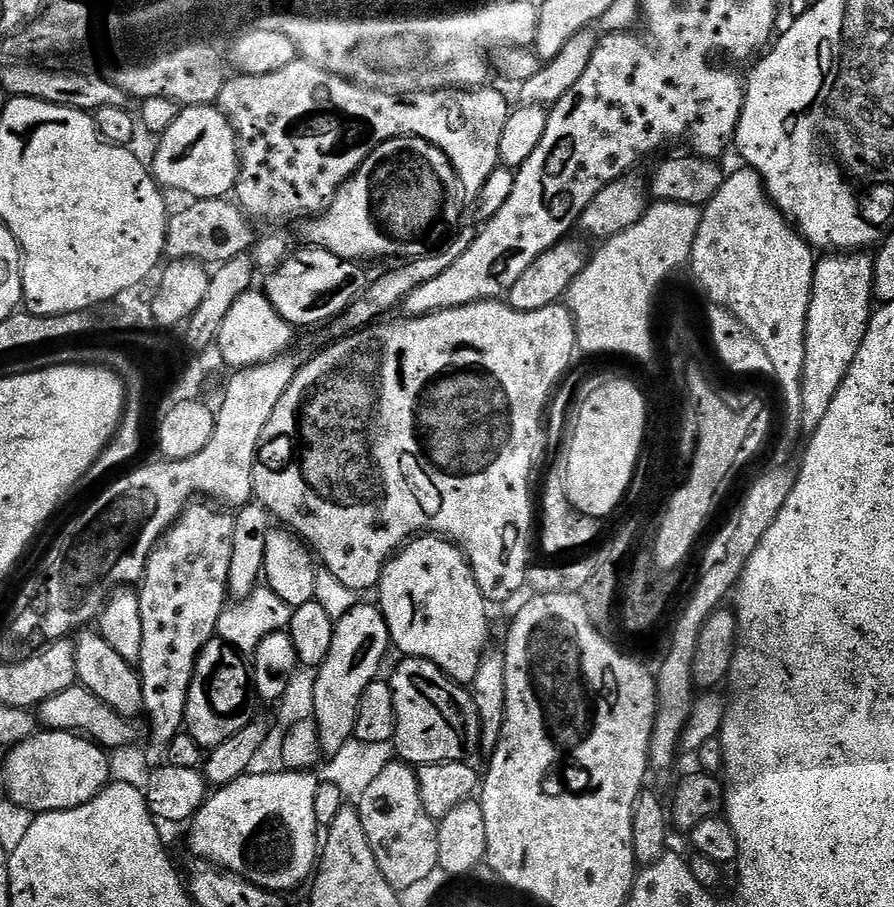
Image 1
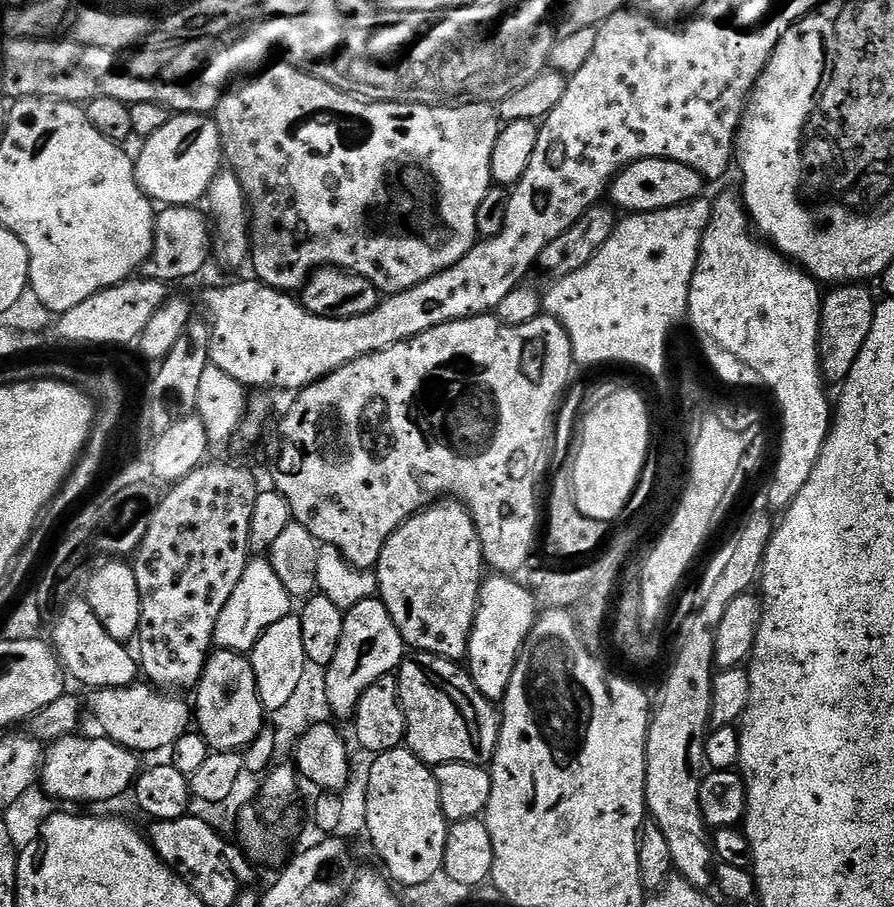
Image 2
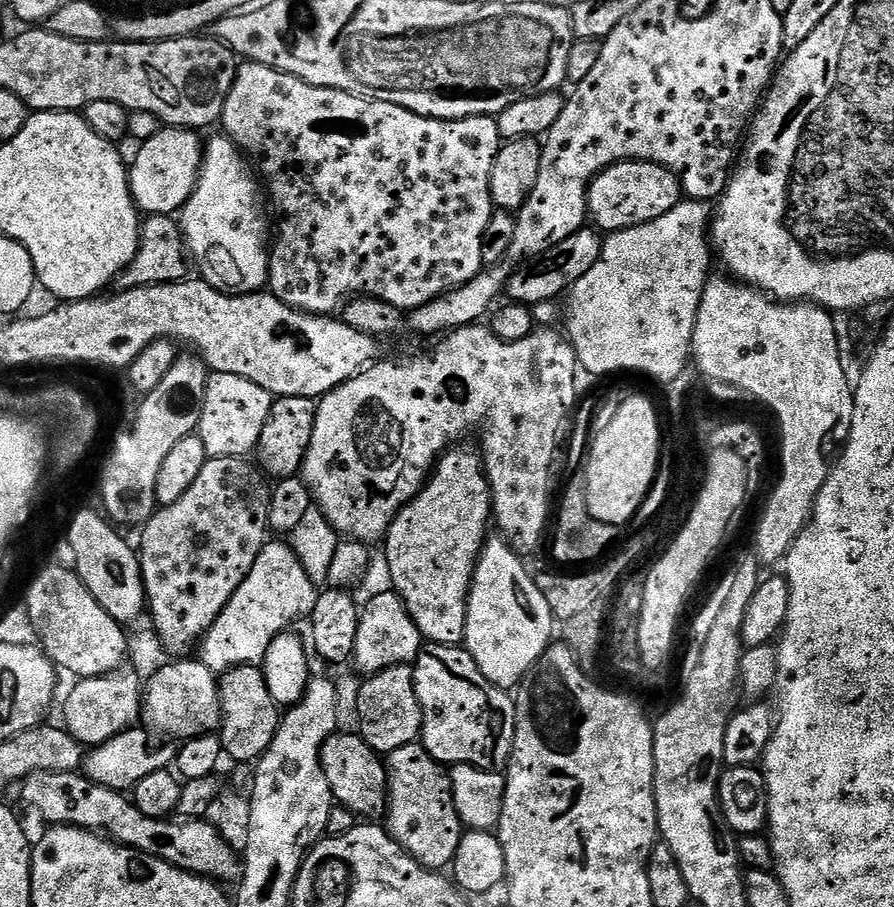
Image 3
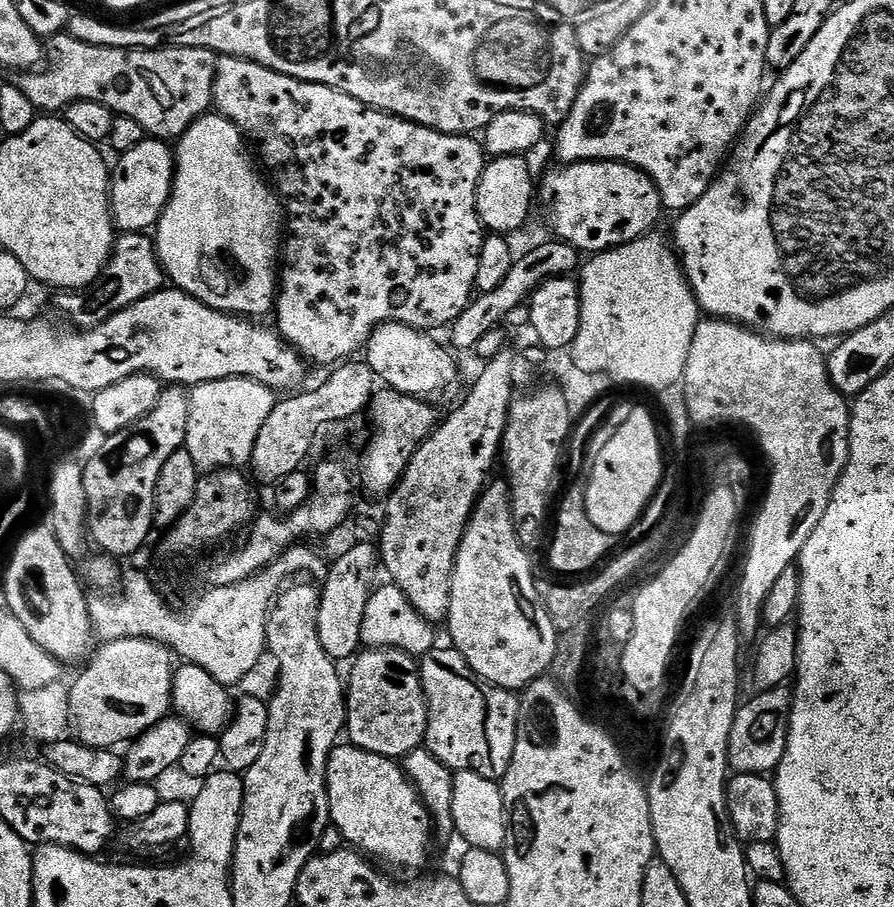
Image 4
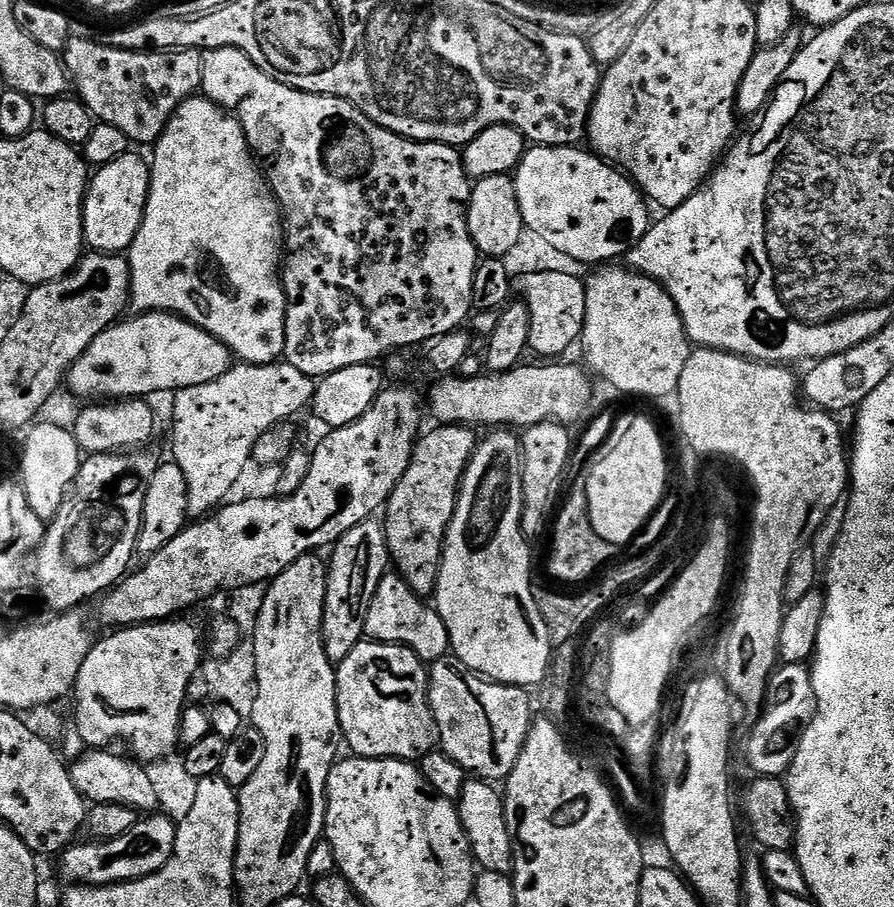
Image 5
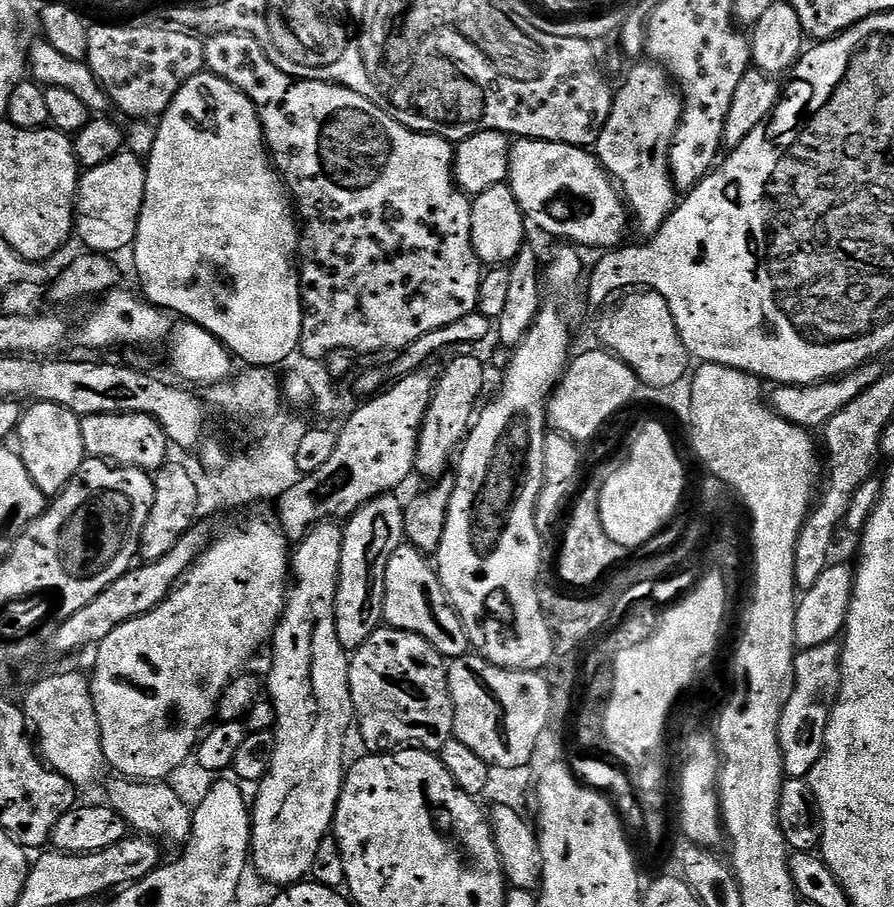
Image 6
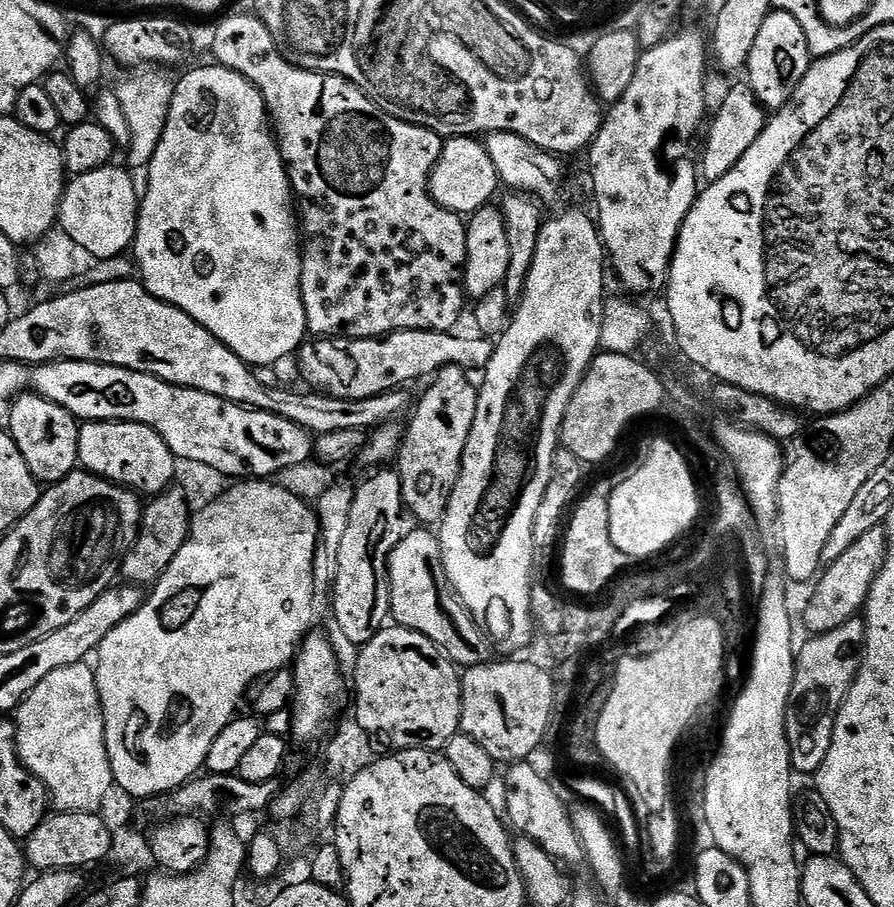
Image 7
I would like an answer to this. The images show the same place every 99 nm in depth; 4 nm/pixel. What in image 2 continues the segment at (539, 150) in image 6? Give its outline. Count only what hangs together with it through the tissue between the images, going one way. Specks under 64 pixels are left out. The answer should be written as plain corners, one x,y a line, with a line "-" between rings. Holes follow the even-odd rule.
651,156
633,164
627,164
613,179
610,185
610,197
612,196
613,200
611,203
624,214
657,212
667,208
677,208
691,200
701,199
705,195
704,187
706,187
706,181
698,174
698,170
682,162

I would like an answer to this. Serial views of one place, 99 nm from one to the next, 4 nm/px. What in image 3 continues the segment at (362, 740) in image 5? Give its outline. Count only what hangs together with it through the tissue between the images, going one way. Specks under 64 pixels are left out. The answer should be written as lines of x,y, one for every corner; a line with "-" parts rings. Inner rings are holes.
395,664
381,672
375,672
359,685
357,694
356,728
367,748
377,754
398,750
398,746
417,743
420,733
420,703
417,701
412,670
408,664

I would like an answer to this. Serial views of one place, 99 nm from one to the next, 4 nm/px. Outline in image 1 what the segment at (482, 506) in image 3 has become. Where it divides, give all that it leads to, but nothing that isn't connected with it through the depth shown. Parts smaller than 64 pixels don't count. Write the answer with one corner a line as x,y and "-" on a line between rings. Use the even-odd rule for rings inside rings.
421,534
408,541
384,567
384,574
378,585
378,607
388,623
391,643
405,657
413,660
434,662
450,679
458,684
471,686
478,678
478,668
482,666
489,651
488,635
492,628
488,625
489,601
485,600
482,590
468,564
464,551
443,536

